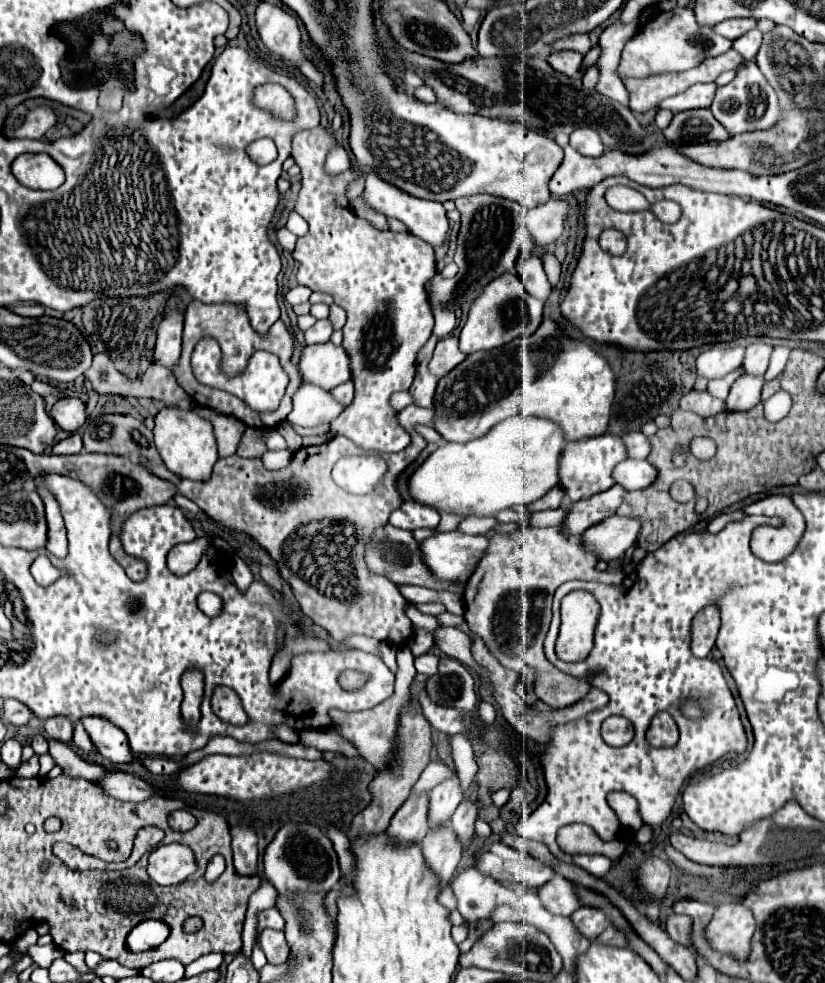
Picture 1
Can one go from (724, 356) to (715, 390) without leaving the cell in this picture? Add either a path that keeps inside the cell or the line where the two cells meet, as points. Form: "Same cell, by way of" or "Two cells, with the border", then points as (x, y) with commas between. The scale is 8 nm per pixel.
Two cells, with the border (709, 381), (726, 377), (728, 374), (731, 374), (732, 372), (735, 372), (737, 369), (740, 368)

